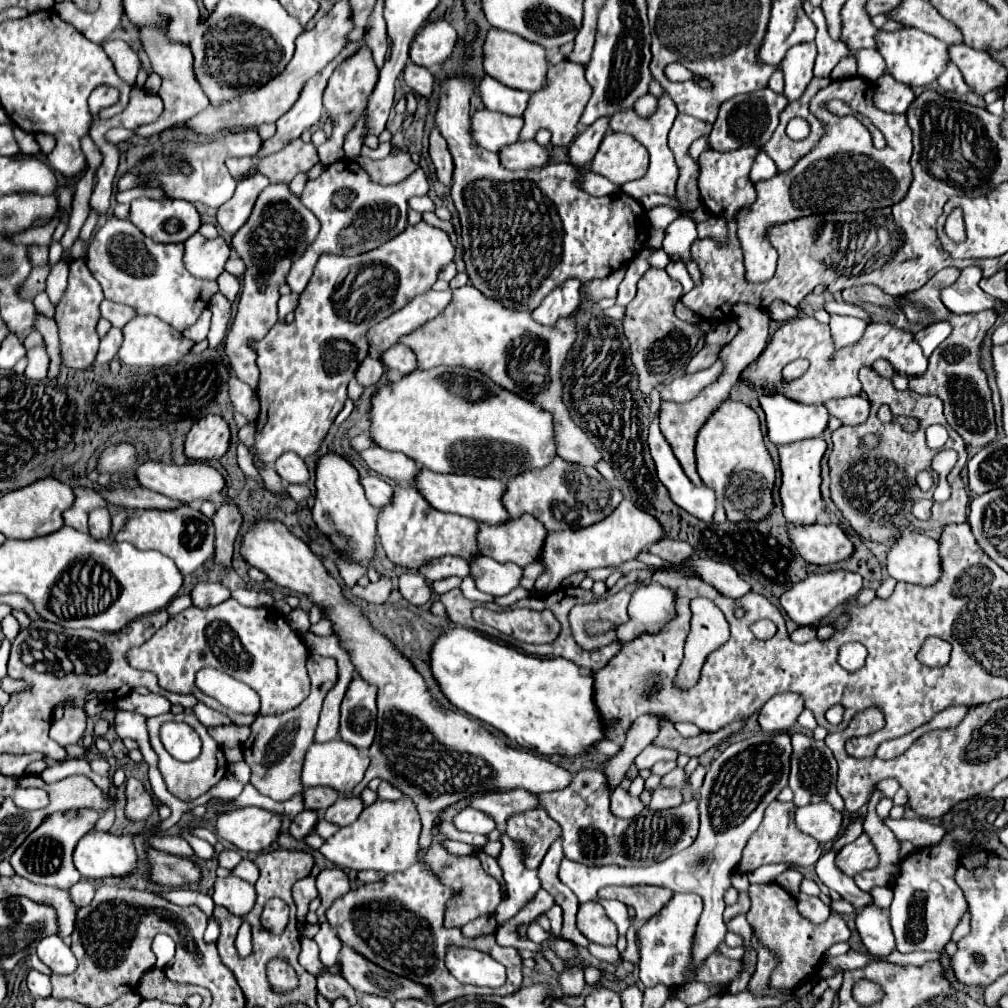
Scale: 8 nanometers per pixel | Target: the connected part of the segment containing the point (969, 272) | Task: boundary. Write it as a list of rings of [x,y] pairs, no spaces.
[[[965,268],[961,270],[955,284],[941,290],[941,302],[953,314],[975,314],[981,310],[989,310],[995,306],[995,298],[979,288],[981,270]]]

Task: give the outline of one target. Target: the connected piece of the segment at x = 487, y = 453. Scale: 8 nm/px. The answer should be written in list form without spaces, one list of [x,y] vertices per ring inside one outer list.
[[[437,366],[431,370],[409,372],[399,382],[389,382],[387,386],[381,386],[371,396],[369,422],[369,432],[375,446],[391,452],[403,452],[419,466],[435,472],[507,480],[527,468],[543,468],[555,456],[553,418],[549,412],[543,412],[533,402],[527,402],[503,390],[501,386],[493,384],[485,374],[459,366]]]

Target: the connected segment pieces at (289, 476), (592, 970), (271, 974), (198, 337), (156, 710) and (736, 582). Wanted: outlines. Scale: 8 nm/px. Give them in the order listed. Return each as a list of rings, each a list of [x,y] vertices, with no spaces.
[[[285,452],[283,456],[279,456],[279,460],[275,460],[275,472],[281,476],[281,480],[285,484],[291,484],[291,482],[297,484],[297,482],[309,480],[305,462],[299,456],[295,456],[293,452]]]
[[[586,966],[584,970],[584,980],[585,984],[589,986],[589,988],[595,988],[595,986],[599,986],[600,984],[600,972],[599,969],[594,966]]]
[[[271,960],[267,964],[267,978],[277,992],[289,992],[297,986],[297,974],[285,960]]]
[[[207,308],[207,310],[205,310],[201,316],[199,316],[199,320],[197,320],[197,322],[195,322],[191,328],[183,330],[183,336],[191,338],[193,342],[201,342],[201,340],[205,340],[205,338],[207,338],[209,324],[211,324],[211,310]]]
[[[131,692],[129,696],[117,700],[117,708],[119,710],[133,710],[133,712],[139,712],[139,714],[151,718],[151,716],[159,716],[159,714],[169,712],[171,702],[165,696],[155,696],[155,694],[141,696],[137,692]]]
[[[693,558],[689,562],[689,566],[705,582],[709,582],[711,586],[715,586],[723,596],[739,598],[739,596],[743,596],[743,594],[747,594],[751,590],[751,584],[747,584],[745,580],[741,580],[739,574],[735,572],[735,568],[731,568],[731,564],[721,564],[721,562],[713,562],[713,560]]]

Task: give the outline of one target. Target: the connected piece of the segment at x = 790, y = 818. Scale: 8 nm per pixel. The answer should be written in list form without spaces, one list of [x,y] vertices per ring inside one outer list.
[[[771,802],[769,808],[765,810],[765,818],[759,826],[759,830],[751,836],[751,840],[747,842],[745,850],[743,850],[743,858],[737,864],[737,872],[751,872],[753,868],[759,868],[763,864],[779,864],[779,862],[793,862],[799,868],[803,866],[811,866],[819,860],[819,856],[823,854],[823,848],[819,846],[819,842],[811,836],[807,836],[805,832],[801,832],[795,824],[795,804],[793,802]]]

